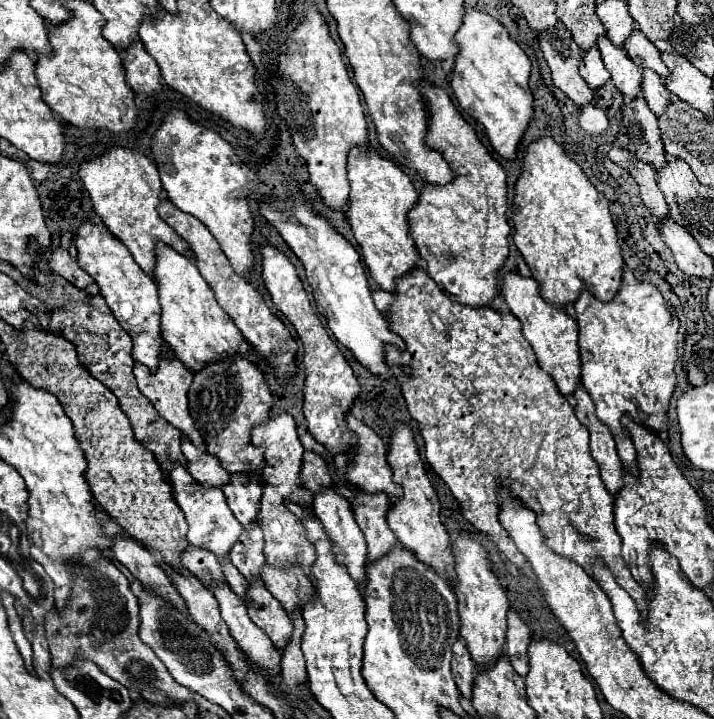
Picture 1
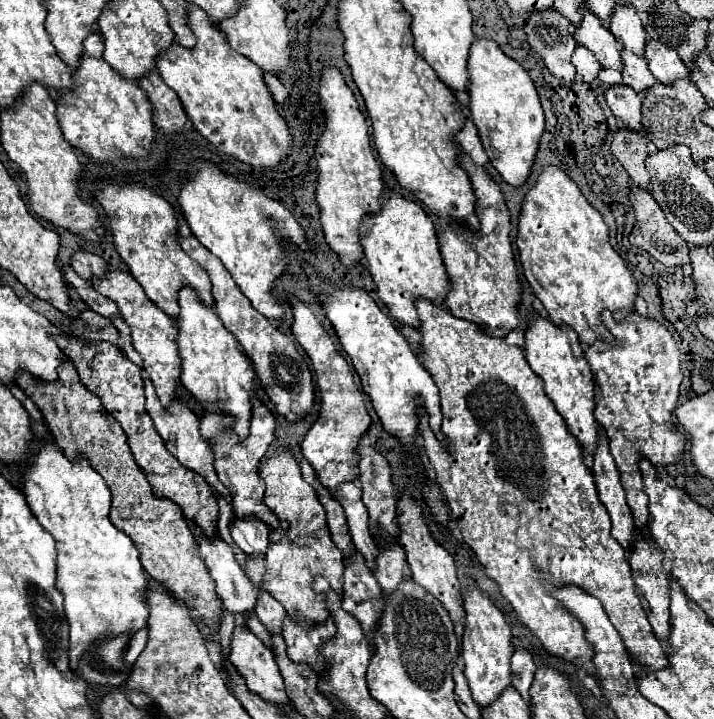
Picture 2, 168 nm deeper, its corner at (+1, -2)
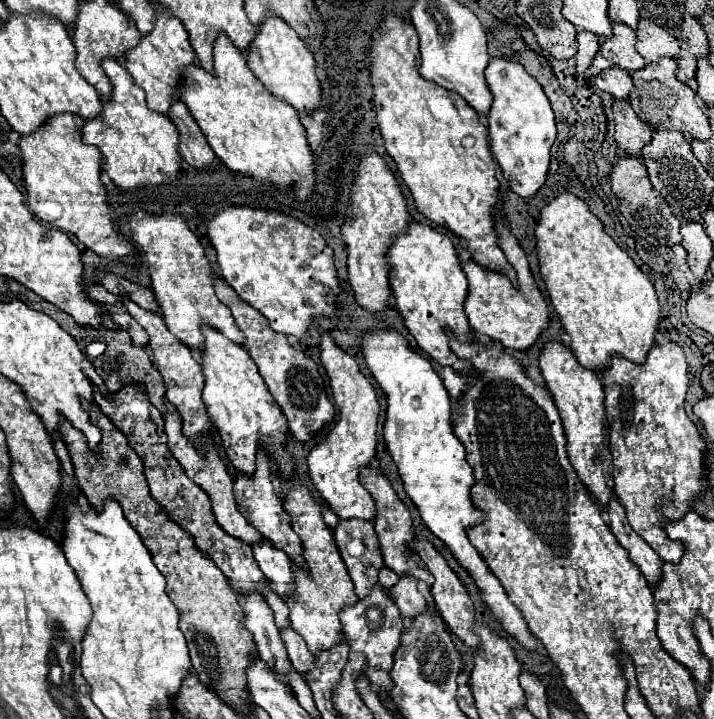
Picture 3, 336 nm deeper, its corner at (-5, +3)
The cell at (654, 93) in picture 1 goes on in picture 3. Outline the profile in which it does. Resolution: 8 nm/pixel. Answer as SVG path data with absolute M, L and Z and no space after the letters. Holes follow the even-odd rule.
M614 22L612 32L612 38L606 38L606 42L600 46L604 58L630 74L644 68L646 62L640 52L636 52L636 32L618 22Z

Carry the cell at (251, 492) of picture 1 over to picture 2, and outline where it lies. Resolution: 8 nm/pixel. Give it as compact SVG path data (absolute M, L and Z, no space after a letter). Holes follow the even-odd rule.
M236 519L234 525L230 525L230 533L234 543L248 555L264 555L270 545L270 529L260 523L258 519Z

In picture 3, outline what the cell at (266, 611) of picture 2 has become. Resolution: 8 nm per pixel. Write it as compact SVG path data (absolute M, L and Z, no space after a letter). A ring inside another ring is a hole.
M286 626L280 630L280 638L284 640L284 646L288 650L288 658L292 660L292 666L304 676L312 668L312 652L304 644L302 636L296 634L292 626Z

